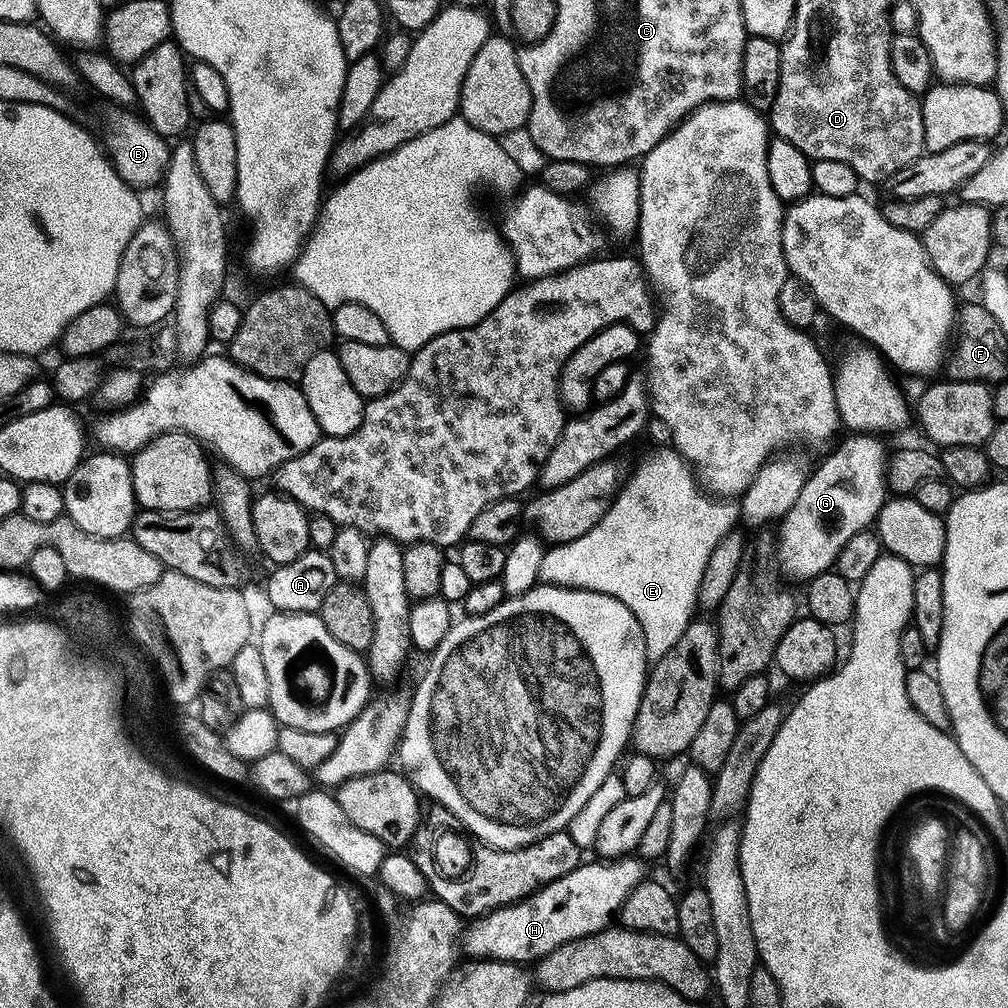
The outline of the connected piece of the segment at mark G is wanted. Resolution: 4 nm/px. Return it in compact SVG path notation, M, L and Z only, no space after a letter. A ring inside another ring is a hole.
M848 434L848 437L808 473L808 480L798 494L798 502L779 521L776 562L789 581L813 580L835 565L838 554L854 534L873 527L889 495L884 471L889 453L876 434ZM792 579L792 580L791 580Z

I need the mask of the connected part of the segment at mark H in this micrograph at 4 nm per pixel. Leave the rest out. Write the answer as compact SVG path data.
M621 858L619 860L609 860L607 862L596 862L600 864L588 864L588 862L581 862L574 870L570 870L570 874L566 874L562 878L558 878L554 882L550 882L545 888L538 889L533 896L526 897L525 900L520 900L516 904L508 904L505 908L495 908L493 912L489 912L487 916L482 916L471 921L472 924L463 929L462 932L462 948L472 955L472 958L487 958L490 960L507 960L509 962L535 962L541 956L550 954L550 950L554 950L558 946L562 946L566 942L570 942L574 938L582 938L589 936L595 932L600 932L604 928L609 927L617 919L622 902L626 902L626 898L630 894L630 890L634 890L634 886L638 886L640 881L645 879L646 872L644 872L645 865L636 858Z

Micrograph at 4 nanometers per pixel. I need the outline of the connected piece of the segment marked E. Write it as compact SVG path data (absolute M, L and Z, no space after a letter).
M667 447L654 449L649 456L641 458L640 465L633 472L631 469L630 475L625 479L623 488L616 494L616 501L612 503L610 510L606 510L606 514L600 519L598 526L594 526L594 530L586 530L586 534L582 534L582 538L574 538L574 542L549 547L545 551L539 574L539 579L545 584L556 584L560 588L581 588L587 592L601 592L610 595L611 598L618 598L618 602L622 602L622 606L628 606L637 616L637 620L642 626L644 641L648 647L648 658L652 662L661 660L666 654L666 650L670 650L670 646L674 646L674 642L678 642L678 638L682 638L686 626L692 623L694 613L697 611L698 586L702 582L702 570L706 570L706 562L710 559L710 550L714 550L714 546L718 546L720 539L726 533L733 531L740 520L739 503L728 498L717 498L705 491L698 483L688 461L676 451L675 447Z

